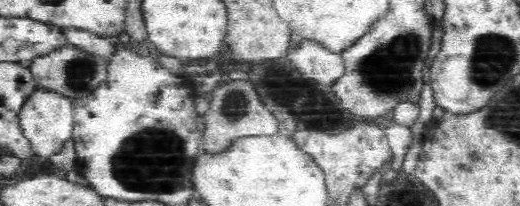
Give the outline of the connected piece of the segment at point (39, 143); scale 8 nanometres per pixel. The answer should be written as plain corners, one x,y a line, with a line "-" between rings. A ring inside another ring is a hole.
38,88
25,100
17,122
20,123
20,132
28,141
34,156
47,158
55,155
67,140
73,138
75,115
72,102
73,99
42,88

